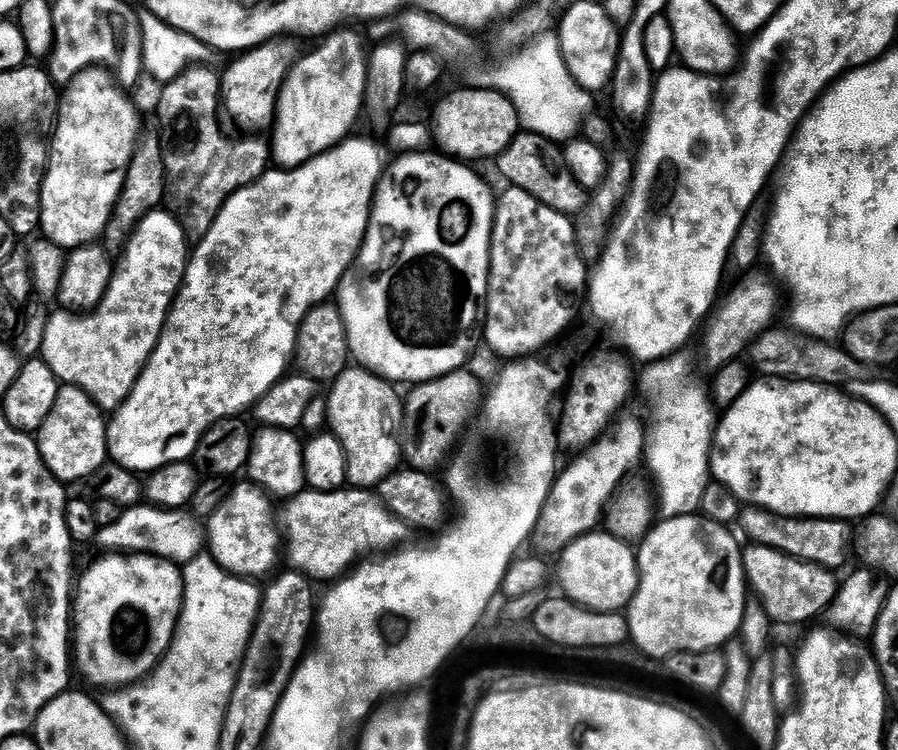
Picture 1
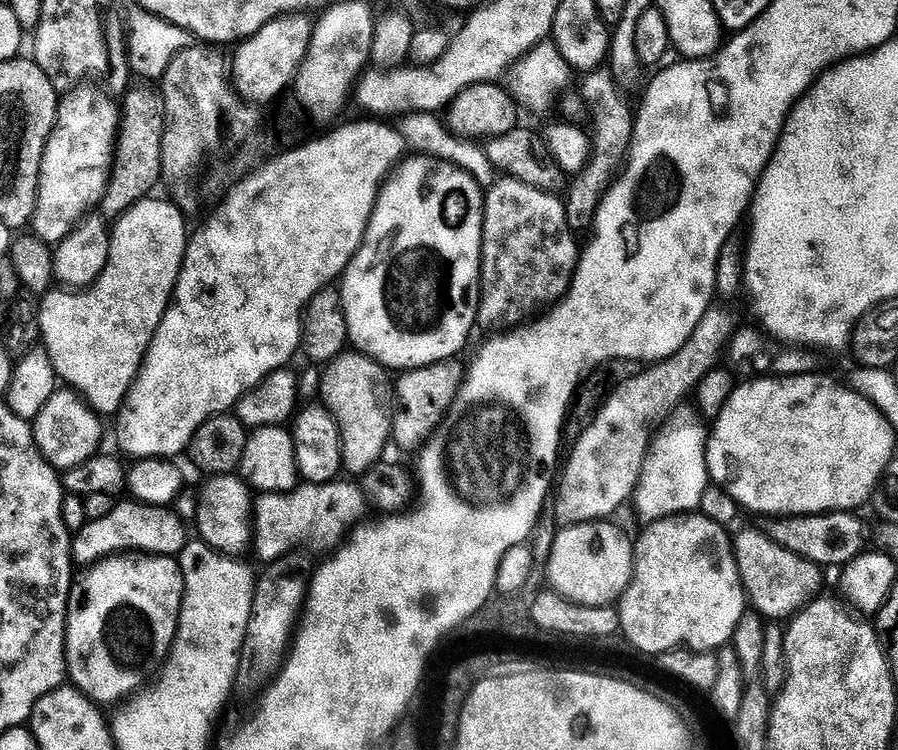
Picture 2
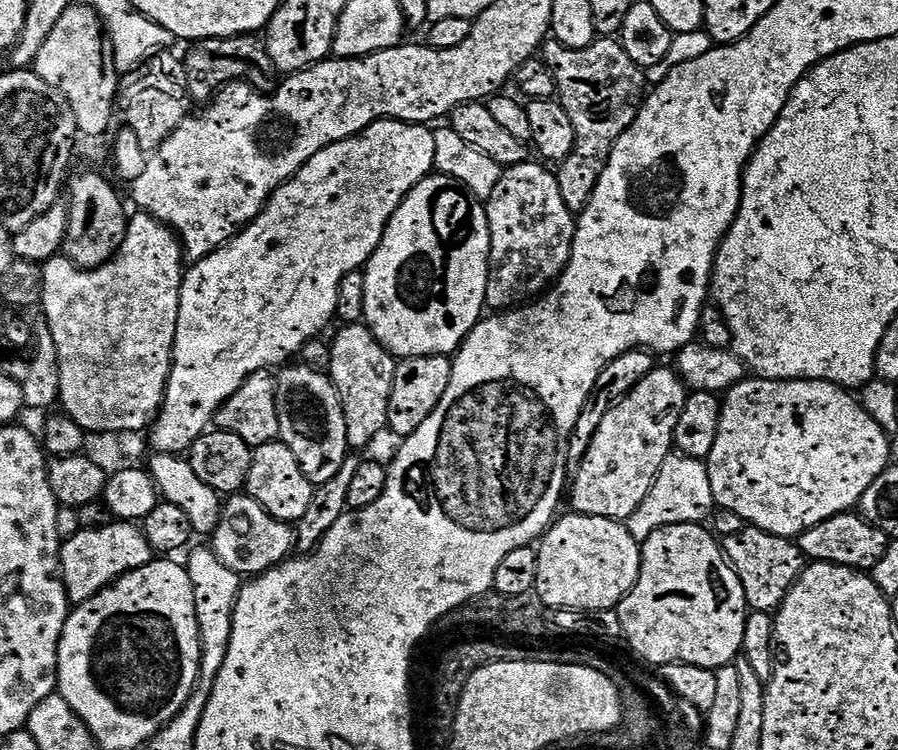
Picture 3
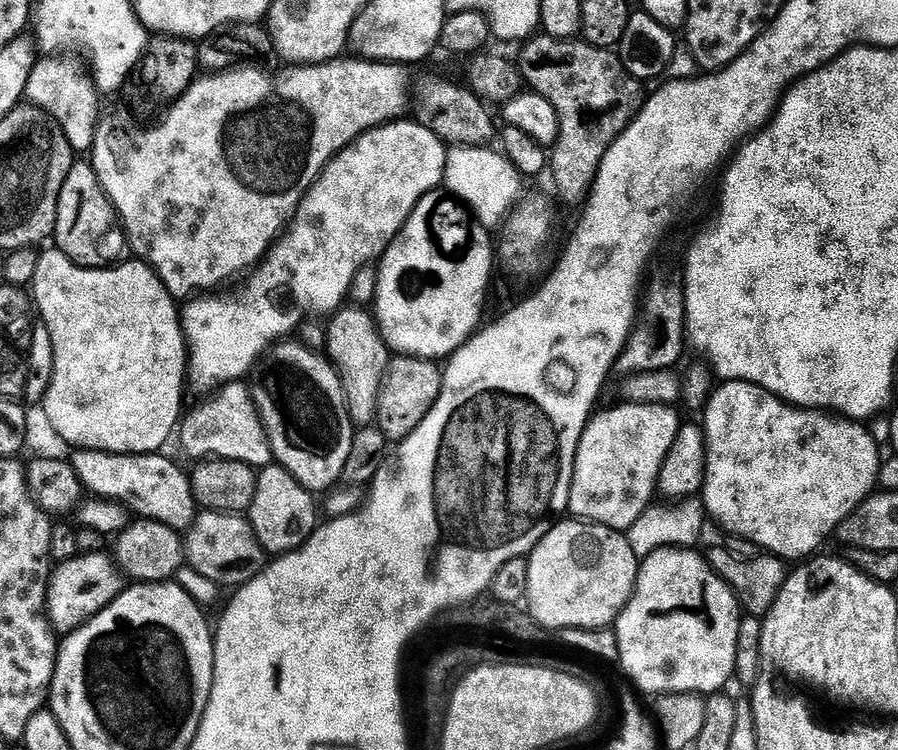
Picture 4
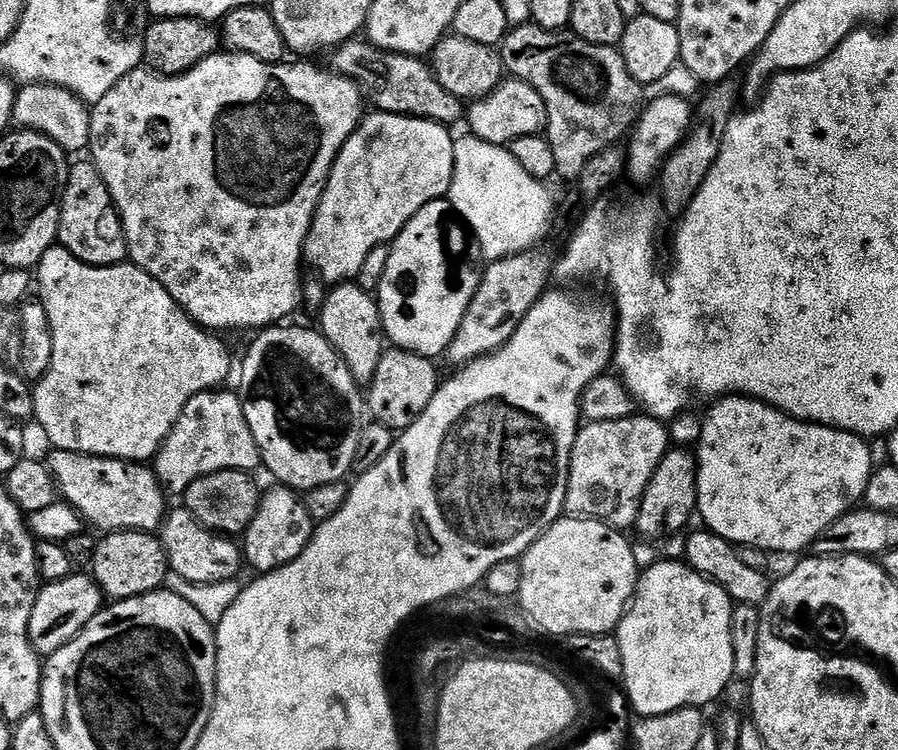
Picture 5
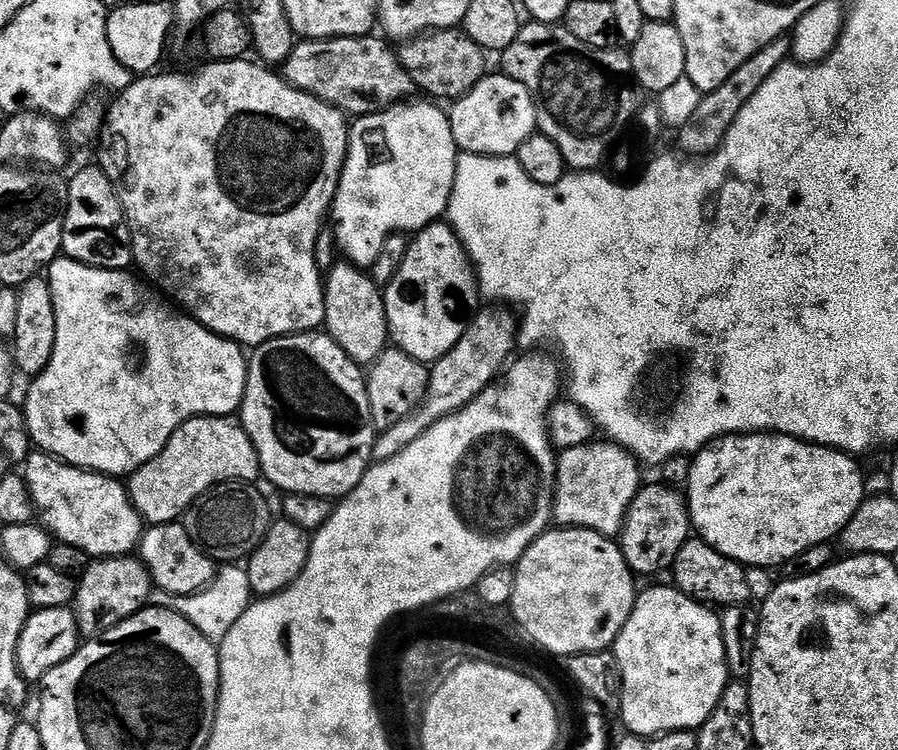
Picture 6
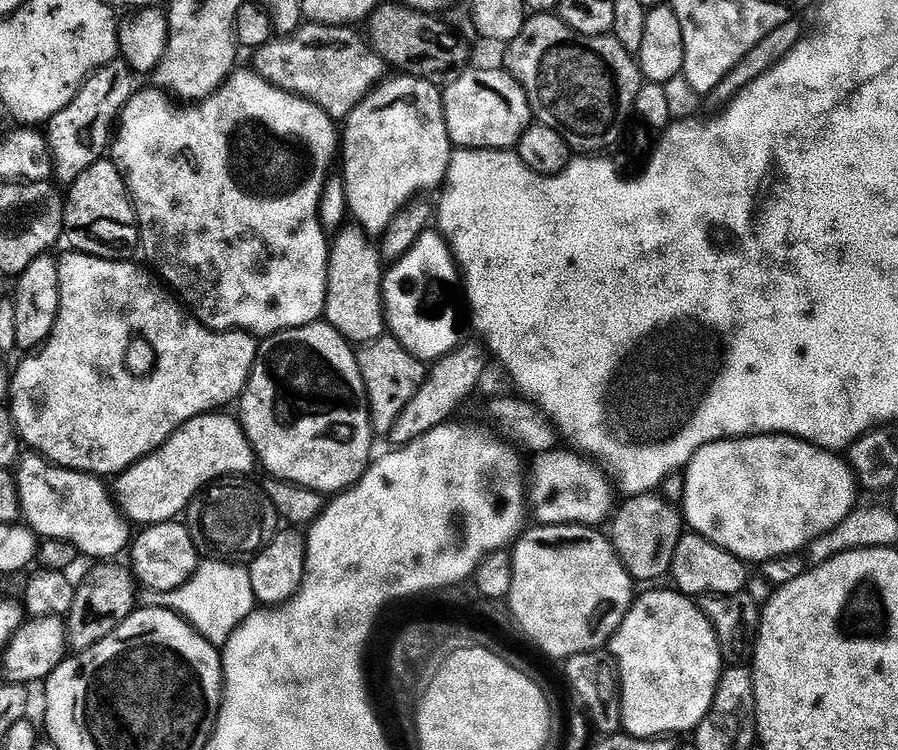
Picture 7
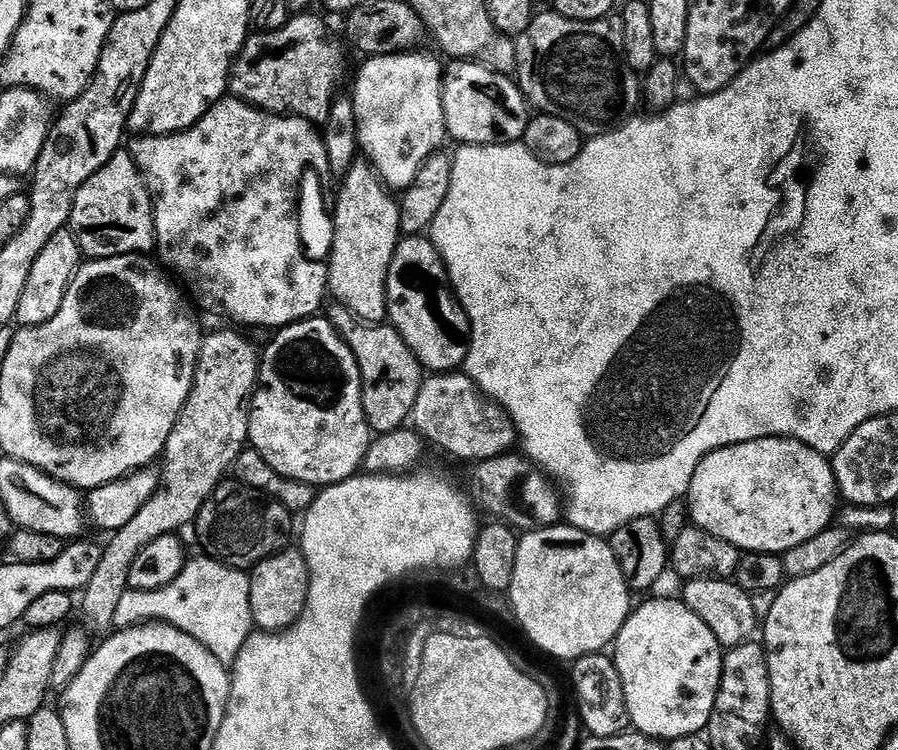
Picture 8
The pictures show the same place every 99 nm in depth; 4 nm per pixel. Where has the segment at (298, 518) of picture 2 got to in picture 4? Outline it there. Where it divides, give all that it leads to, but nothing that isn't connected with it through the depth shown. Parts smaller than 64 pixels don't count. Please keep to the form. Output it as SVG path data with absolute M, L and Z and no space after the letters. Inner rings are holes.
M211 510L201 511L190 529L190 535L192 535L191 551L192 548L196 551L193 570L216 584L228 584L231 580L240 580L236 582L253 580L266 566L268 554L257 541L251 523L243 515Z

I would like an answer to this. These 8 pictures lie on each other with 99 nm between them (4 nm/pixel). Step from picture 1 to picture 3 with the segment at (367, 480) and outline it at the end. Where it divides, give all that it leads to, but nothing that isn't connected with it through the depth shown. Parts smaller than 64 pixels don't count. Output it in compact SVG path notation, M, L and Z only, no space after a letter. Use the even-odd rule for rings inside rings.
M341 323L341 328L333 334L332 341L328 344L327 363L340 395L344 417L348 419L346 434L348 447L352 450L366 447L380 431L385 431L386 398L397 361L397 357L376 337L371 323L363 323Z

